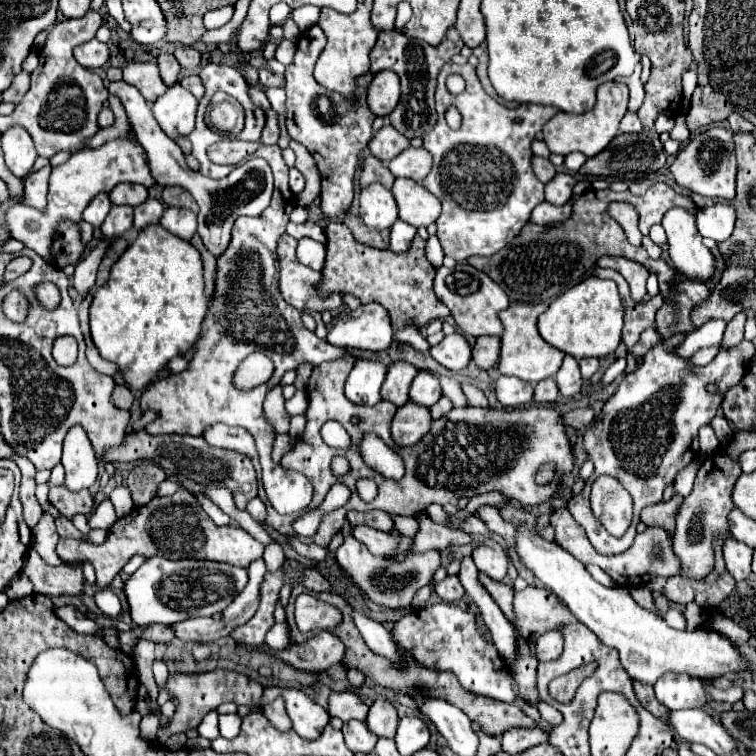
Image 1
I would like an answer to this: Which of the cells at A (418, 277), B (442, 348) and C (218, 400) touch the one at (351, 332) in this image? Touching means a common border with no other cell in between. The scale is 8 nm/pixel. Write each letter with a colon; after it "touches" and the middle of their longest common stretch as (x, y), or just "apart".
A: touches (385, 308)
B: apart
C: touches (337, 345)

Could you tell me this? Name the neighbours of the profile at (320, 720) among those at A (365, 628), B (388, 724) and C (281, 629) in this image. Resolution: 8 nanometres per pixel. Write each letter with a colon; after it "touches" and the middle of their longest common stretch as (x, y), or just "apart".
A: apart
B: apart
C: apart

